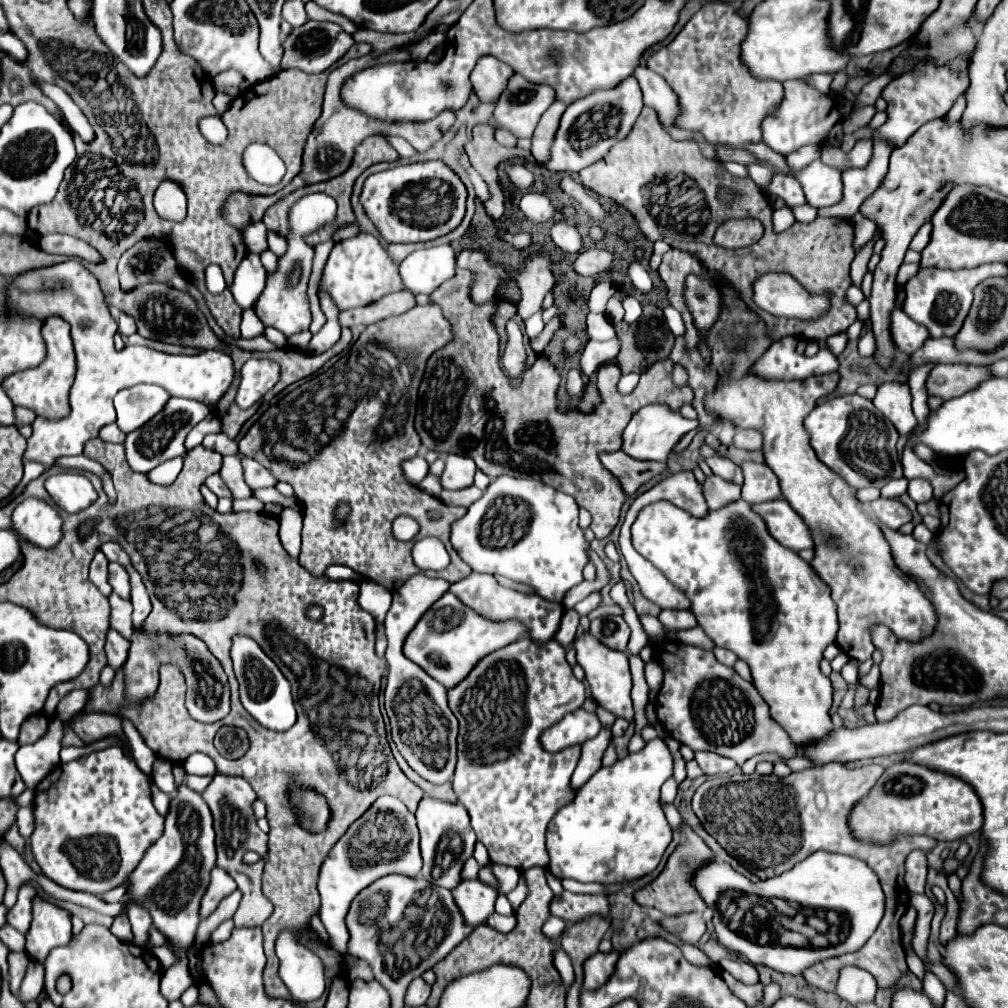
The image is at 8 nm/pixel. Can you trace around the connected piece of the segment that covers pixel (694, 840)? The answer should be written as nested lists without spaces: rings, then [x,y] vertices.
[[[686,827],[684,829],[684,841],[676,847],[676,851],[670,855],[664,871],[658,875],[658,879],[654,879],[650,885],[646,885],[644,889],[640,889],[636,893],[636,901],[644,907],[652,907],[652,909],[658,909],[662,911],[664,915],[682,915],[682,913],[694,913],[694,911],[704,911],[706,905],[704,901],[700,899],[700,895],[696,893],[696,889],[692,887],[690,883],[690,877],[692,873],[706,861],[710,861],[714,855],[712,851],[708,849],[708,845],[690,829]]]

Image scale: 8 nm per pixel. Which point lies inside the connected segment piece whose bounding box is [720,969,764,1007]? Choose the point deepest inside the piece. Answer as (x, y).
(750, 994)

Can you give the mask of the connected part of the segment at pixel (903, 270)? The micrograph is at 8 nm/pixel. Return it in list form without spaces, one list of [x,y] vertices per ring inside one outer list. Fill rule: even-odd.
[[[903,263],[898,271],[896,282],[900,286],[904,286],[910,277],[913,277],[919,271],[920,266],[918,264],[906,264]]]

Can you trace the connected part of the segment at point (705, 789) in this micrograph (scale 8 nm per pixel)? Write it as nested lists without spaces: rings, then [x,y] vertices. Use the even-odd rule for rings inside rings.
[[[826,763],[818,767],[808,767],[788,777],[778,775],[744,775],[744,773],[724,773],[714,779],[702,783],[692,799],[692,809],[702,821],[704,829],[742,865],[746,865],[760,879],[782,875],[790,871],[796,863],[822,849],[828,853],[844,853],[850,857],[862,859],[880,879],[880,885],[886,893],[886,913],[880,921],[876,933],[866,941],[866,945],[854,953],[846,953],[842,957],[820,961],[808,967],[802,975],[806,981],[818,989],[834,991],[840,969],[846,965],[860,967],[874,975],[878,989],[890,989],[896,981],[908,971],[904,961],[902,933],[900,933],[900,917],[902,915],[902,899],[900,889],[904,889],[904,863],[908,853],[914,849],[930,851],[936,847],[936,841],[924,835],[900,837],[898,843],[886,847],[862,845],[858,843],[850,827],[846,823],[848,813],[856,801],[860,801],[876,779],[882,775],[880,765],[864,765],[864,767],[846,767],[842,763]]]

